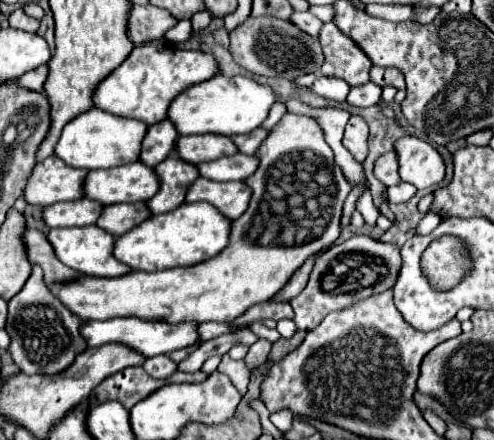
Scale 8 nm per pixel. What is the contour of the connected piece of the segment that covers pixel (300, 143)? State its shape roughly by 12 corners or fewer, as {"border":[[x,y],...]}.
{"border":[[286,112],[196,266],[48,290],[80,320],[232,322],[342,232],[320,124]]}

